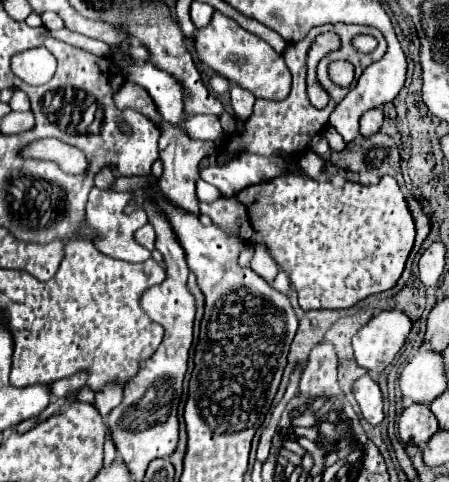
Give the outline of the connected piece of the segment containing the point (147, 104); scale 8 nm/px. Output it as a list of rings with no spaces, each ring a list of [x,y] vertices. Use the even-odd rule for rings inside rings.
[[[124,82],[124,84],[114,92],[114,104],[116,104],[116,108],[120,108],[120,110],[132,108],[132,110],[143,114],[156,124],[160,124],[163,121],[148,92],[146,92],[144,88],[140,88],[140,86],[136,86],[136,84]]]

